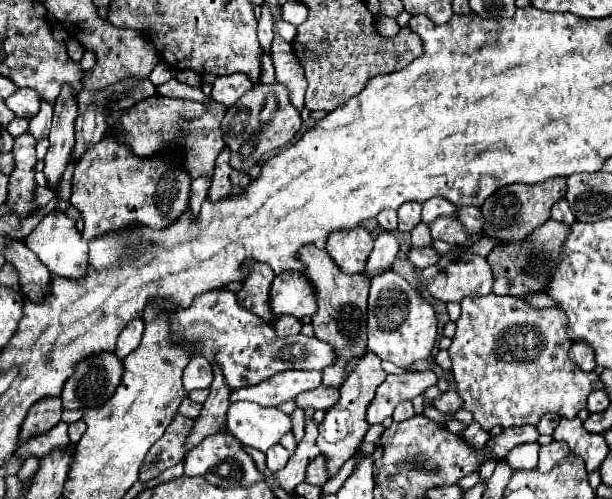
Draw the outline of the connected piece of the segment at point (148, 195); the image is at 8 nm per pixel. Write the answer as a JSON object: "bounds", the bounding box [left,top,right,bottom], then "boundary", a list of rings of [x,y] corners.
{"bounds":[72,129,192,241],"boundary":[[[110,129],[108,135],[100,139],[96,147],[88,147],[88,151],[74,165],[72,205],[82,213],[84,239],[90,241],[98,235],[124,229],[132,223],[140,223],[152,229],[166,227],[182,211],[186,211],[188,199],[190,199],[190,181],[192,181],[190,175],[184,171],[184,149],[182,147],[172,147],[172,149],[160,151],[150,157],[138,157],[138,155],[132,155],[132,151],[128,151],[128,143],[122,143],[114,135],[114,129]]]}

